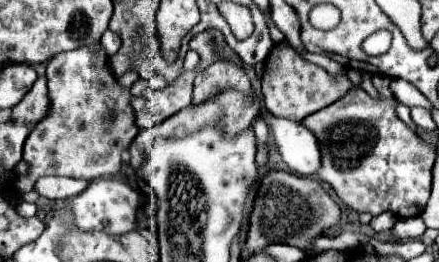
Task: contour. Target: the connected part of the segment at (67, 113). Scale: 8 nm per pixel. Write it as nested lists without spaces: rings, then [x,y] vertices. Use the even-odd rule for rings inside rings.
[[[101,46],[93,48],[77,48],[69,52],[59,52],[49,60],[47,64],[47,86],[49,86],[49,98],[51,98],[51,110],[49,116],[43,118],[41,122],[35,124],[31,130],[25,150],[23,150],[23,160],[29,162],[29,174],[17,178],[17,190],[21,194],[31,192],[33,184],[39,176],[69,176],[69,178],[79,178],[79,180],[95,180],[95,178],[109,178],[115,176],[121,168],[121,154],[123,150],[129,148],[133,138],[139,134],[139,126],[135,124],[135,112],[131,108],[131,94],[129,90],[123,90],[117,82],[117,78],[111,74],[107,60],[105,60],[105,50]]]

